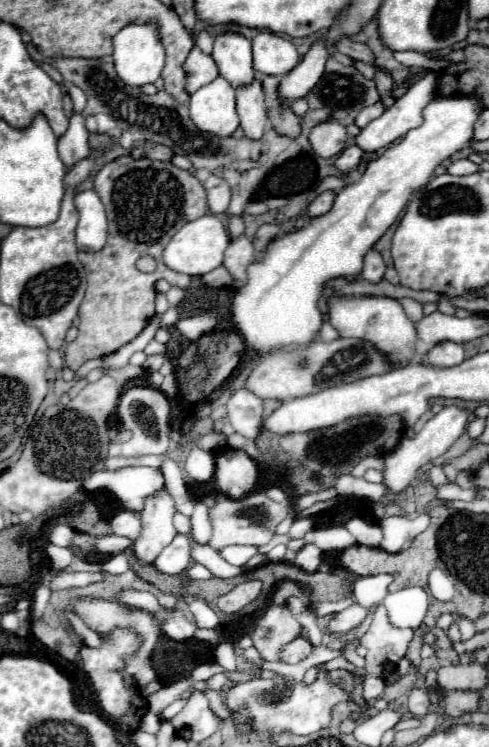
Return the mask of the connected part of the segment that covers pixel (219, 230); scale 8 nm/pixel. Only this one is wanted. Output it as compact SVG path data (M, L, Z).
M207 213L195 221L185 223L169 241L169 245L163 251L163 263L177 271L177 273L185 273L185 275L205 275L209 271L213 271L215 267L219 267L223 263L223 255L225 249L229 245L229 233L227 233L227 225L223 221L223 217Z

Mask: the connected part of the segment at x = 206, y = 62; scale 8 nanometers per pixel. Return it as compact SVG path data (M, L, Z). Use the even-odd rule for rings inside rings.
M199 47L191 49L183 69L187 73L187 81L185 81L185 93L187 95L193 95L197 89L211 83L219 75L219 71L215 67L215 61L209 55L201 53Z

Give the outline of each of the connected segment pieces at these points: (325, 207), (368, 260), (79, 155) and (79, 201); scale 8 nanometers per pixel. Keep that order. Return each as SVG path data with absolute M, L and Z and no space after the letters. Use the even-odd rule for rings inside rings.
M323 191L315 197L315 201L307 207L307 215L309 217L319 217L319 215L325 215L329 209L331 209L331 203L335 199L335 193L333 191Z
M373 249L365 255L365 265L363 265L363 271L361 271L361 277L369 283L379 283L383 279L383 273L385 273L385 263L381 259L381 255Z
M73 115L69 119L69 129L67 133L57 141L59 157L65 163L65 167L73 167L75 163L87 159L91 155L89 147L89 133L85 129L85 119L83 115Z
M81 191L73 199L79 211L77 223L77 249L79 251L99 251L107 239L107 217L105 207L95 191Z

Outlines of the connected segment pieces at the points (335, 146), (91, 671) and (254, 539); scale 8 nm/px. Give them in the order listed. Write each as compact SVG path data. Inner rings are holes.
M327 121L317 125L317 129L313 129L317 133L315 139L315 147L317 147L317 155L323 159L335 157L345 149L345 127L339 125L337 121Z
M125 627L125 629L113 629L109 635L101 637L101 647L81 645L81 649L79 649L81 659L83 659L83 669L87 671L91 683L95 687L99 705L105 711L105 715L109 715L113 719L125 715L129 705L131 705L131 695L125 691L125 681L123 681L121 671L125 669L125 659L129 655L135 657L135 653L139 651L141 643L143 643L143 637L137 631Z
M251 491L247 495L249 497L241 501L221 501L221 499L217 501L217 507L211 513L213 535L209 539L209 545L213 549L225 549L229 545L255 545L255 547L267 545L273 539L277 525L289 515L289 509L283 503L265 499L265 493L261 491ZM263 509L269 509L269 515L263 515L265 513Z

